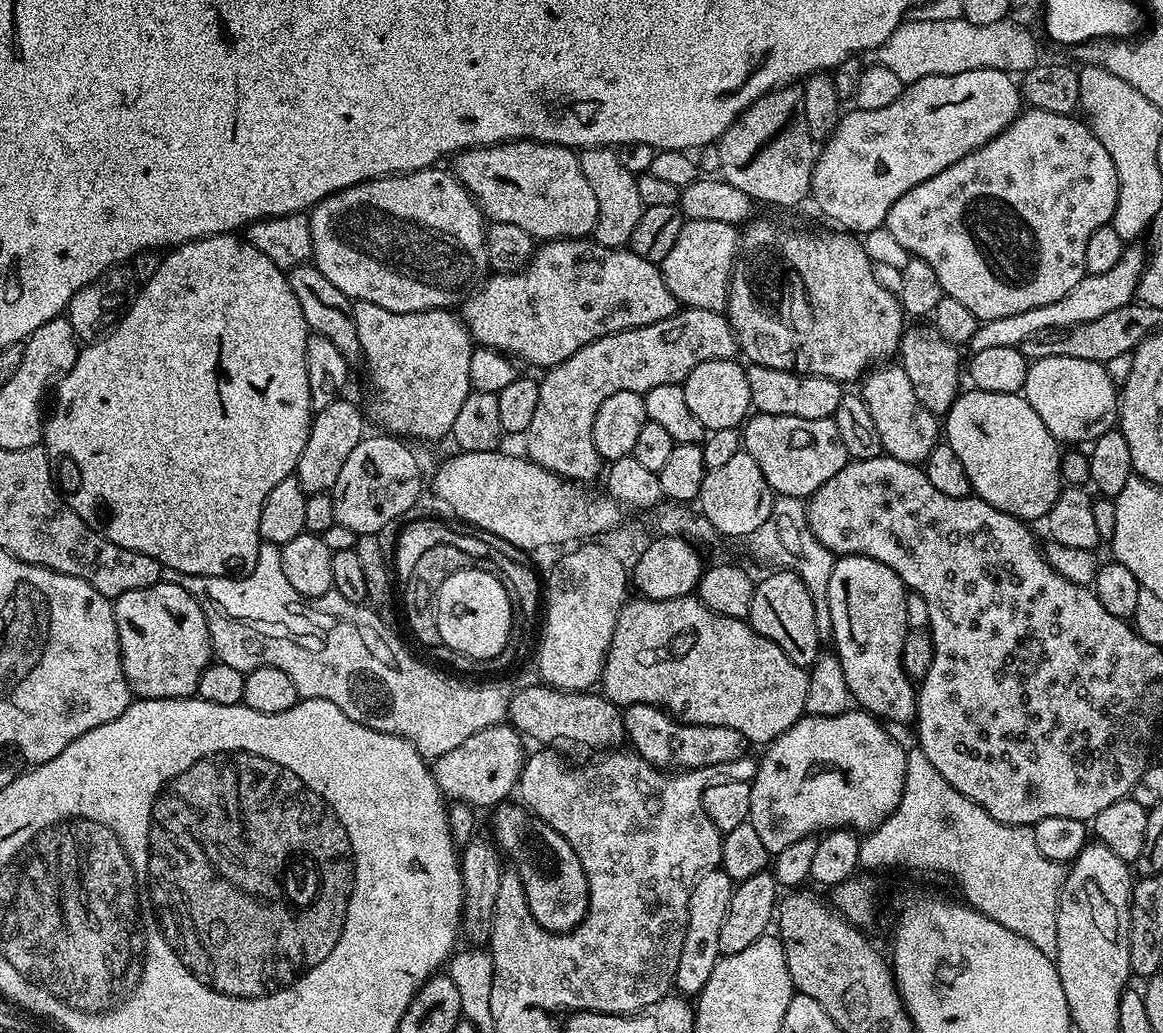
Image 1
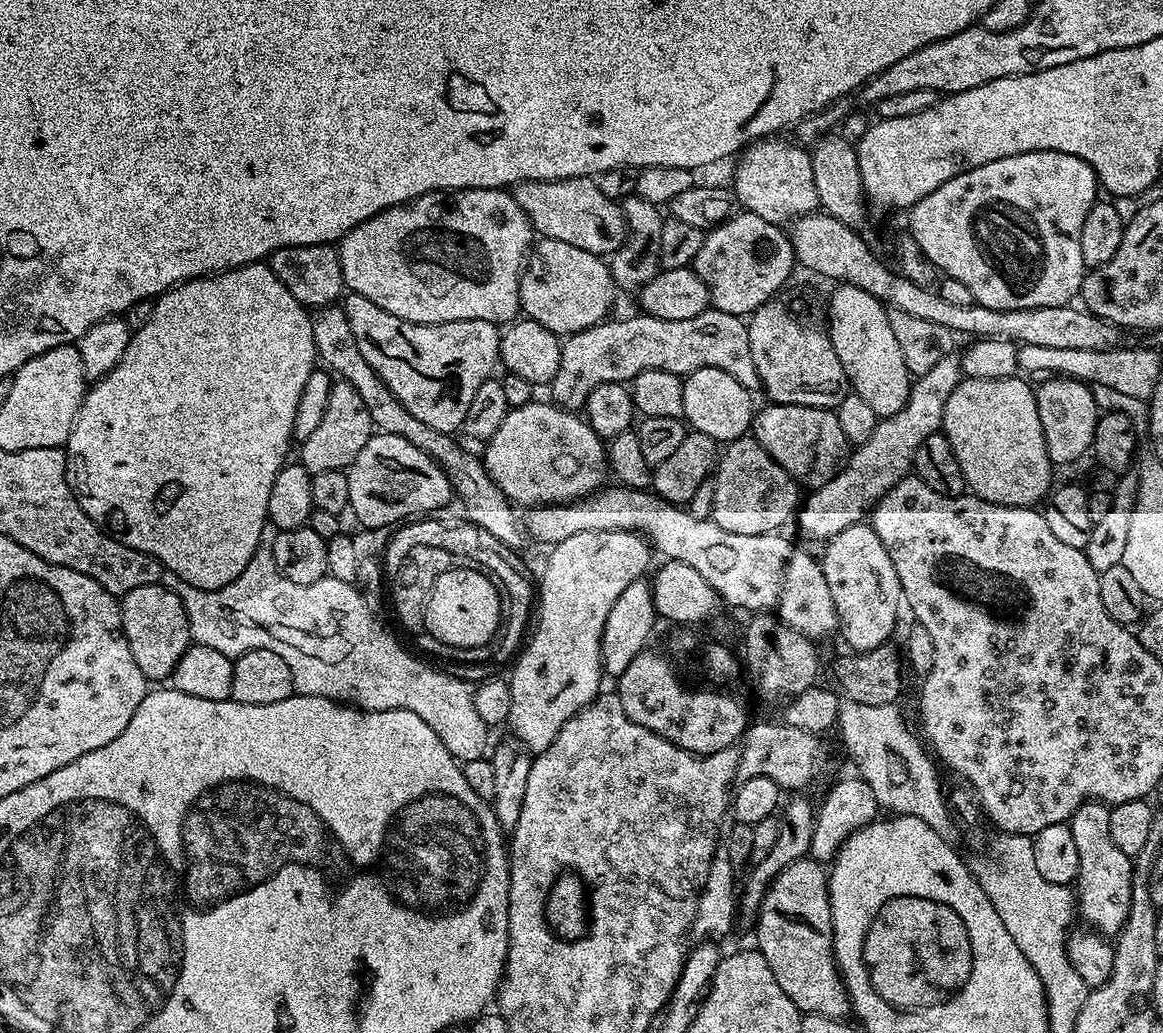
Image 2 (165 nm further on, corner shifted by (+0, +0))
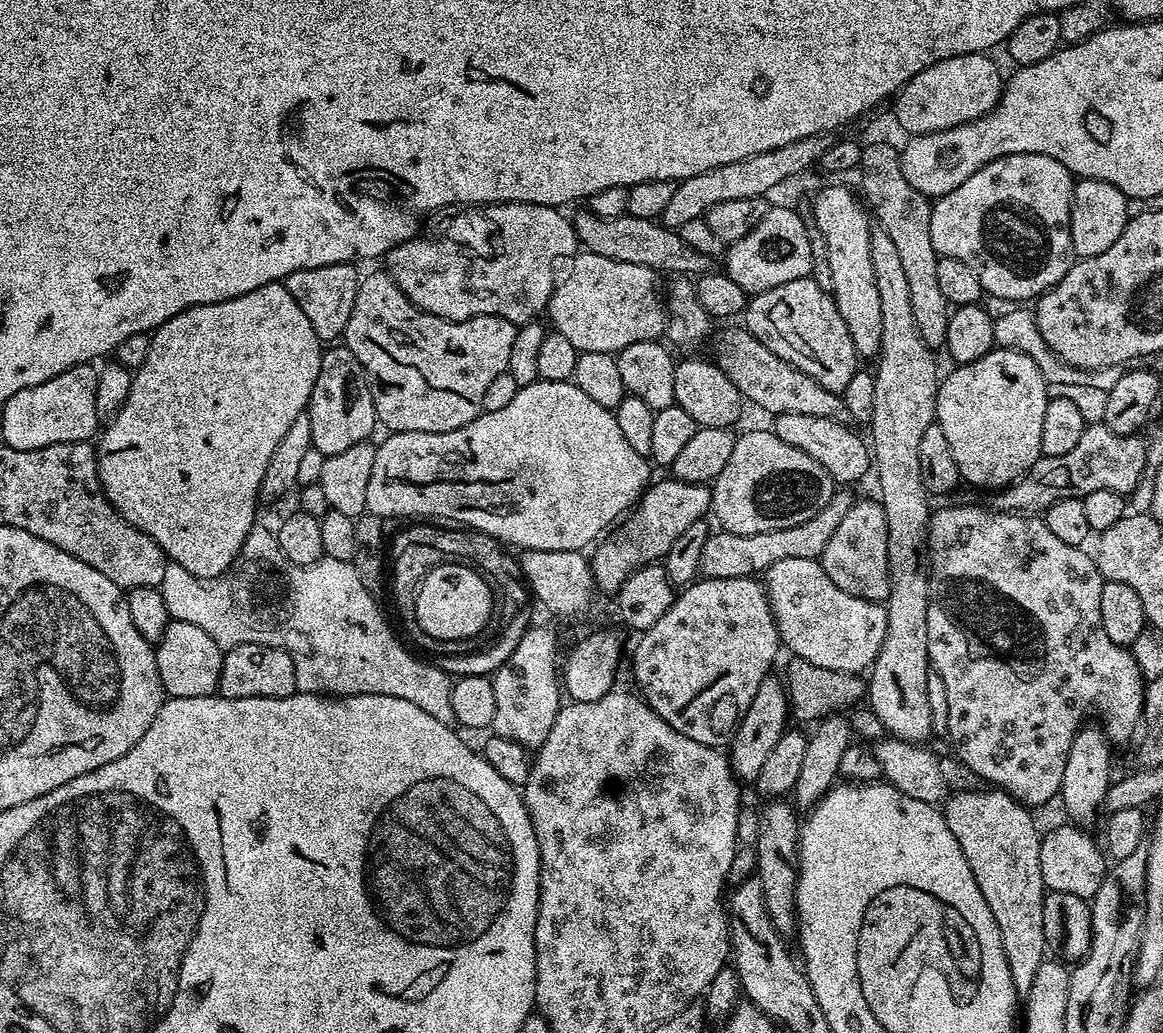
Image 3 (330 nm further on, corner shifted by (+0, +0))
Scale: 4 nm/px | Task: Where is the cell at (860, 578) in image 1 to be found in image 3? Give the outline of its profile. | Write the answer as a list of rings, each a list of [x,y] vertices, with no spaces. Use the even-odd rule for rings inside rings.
[[[857,499],[850,510],[846,510],[846,518],[838,522],[838,530],[830,534],[830,542],[826,542],[826,550],[821,554],[819,562],[826,574],[830,574],[830,582],[834,582],[838,590],[846,590],[846,594],[858,598],[884,602],[890,590],[887,545],[886,514],[879,499]]]

